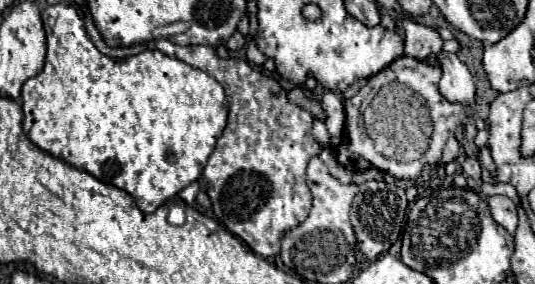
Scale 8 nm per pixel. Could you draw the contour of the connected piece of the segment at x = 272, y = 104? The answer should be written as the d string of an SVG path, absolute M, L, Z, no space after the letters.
M91 33L95 47L109 57L137 55L143 49L159 49L169 57L177 57L207 75L211 75L227 95L229 121L217 141L215 151L203 169L207 195L215 217L239 239L243 239L257 255L273 257L281 251L285 231L297 227L311 211L311 193L307 189L307 163L321 153L319 143L311 135L313 117L287 101L287 91L273 79L255 71L241 59L219 59L213 47L177 45L169 39L159 39L135 47L111 49L99 33Z

